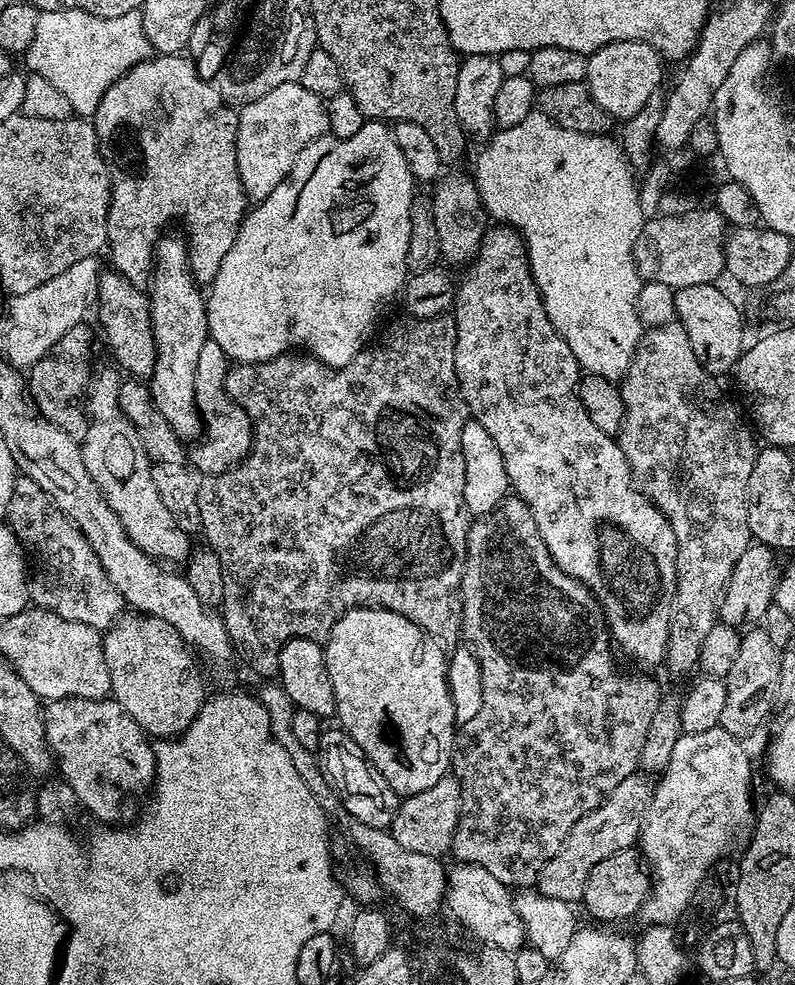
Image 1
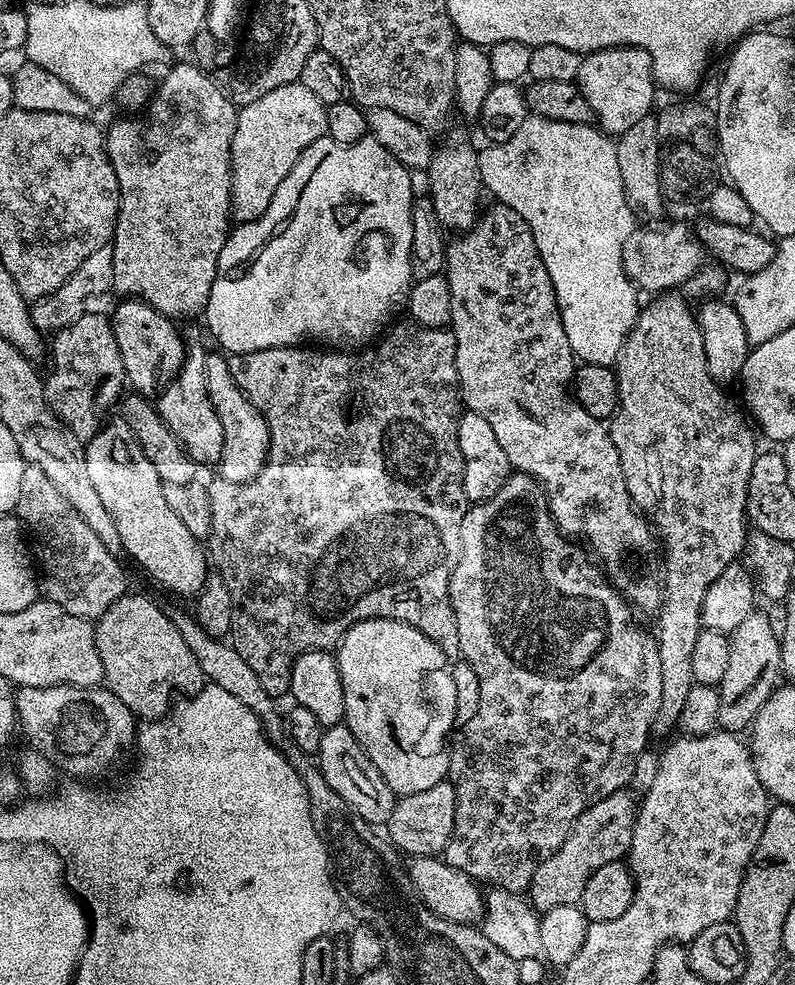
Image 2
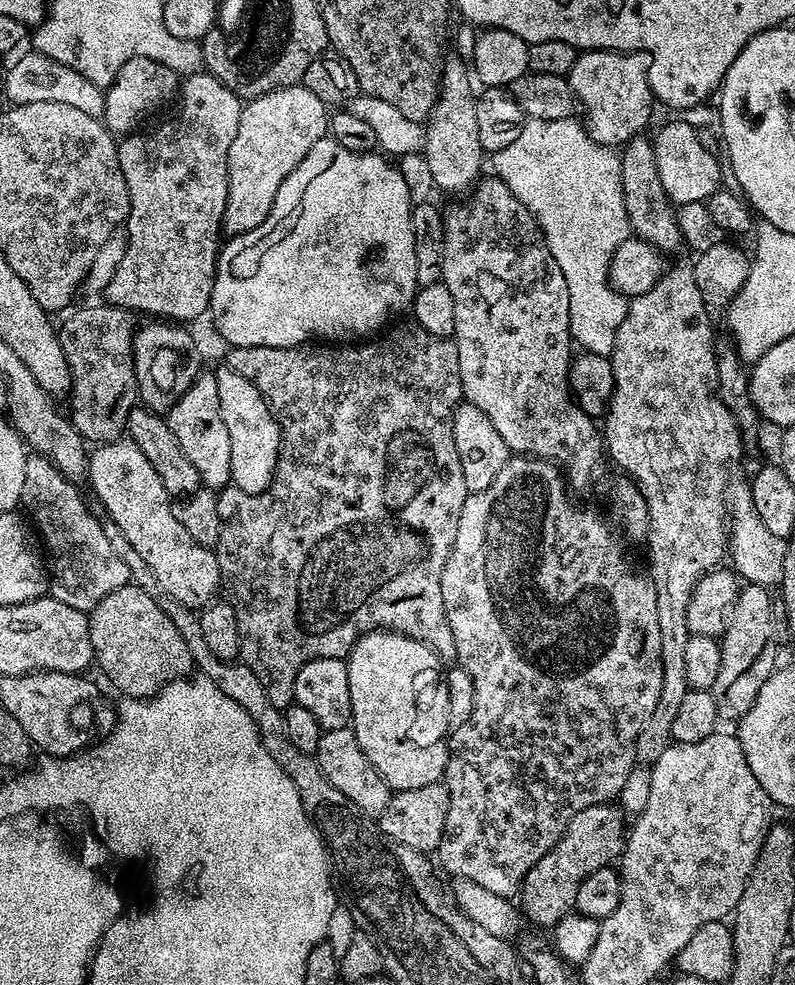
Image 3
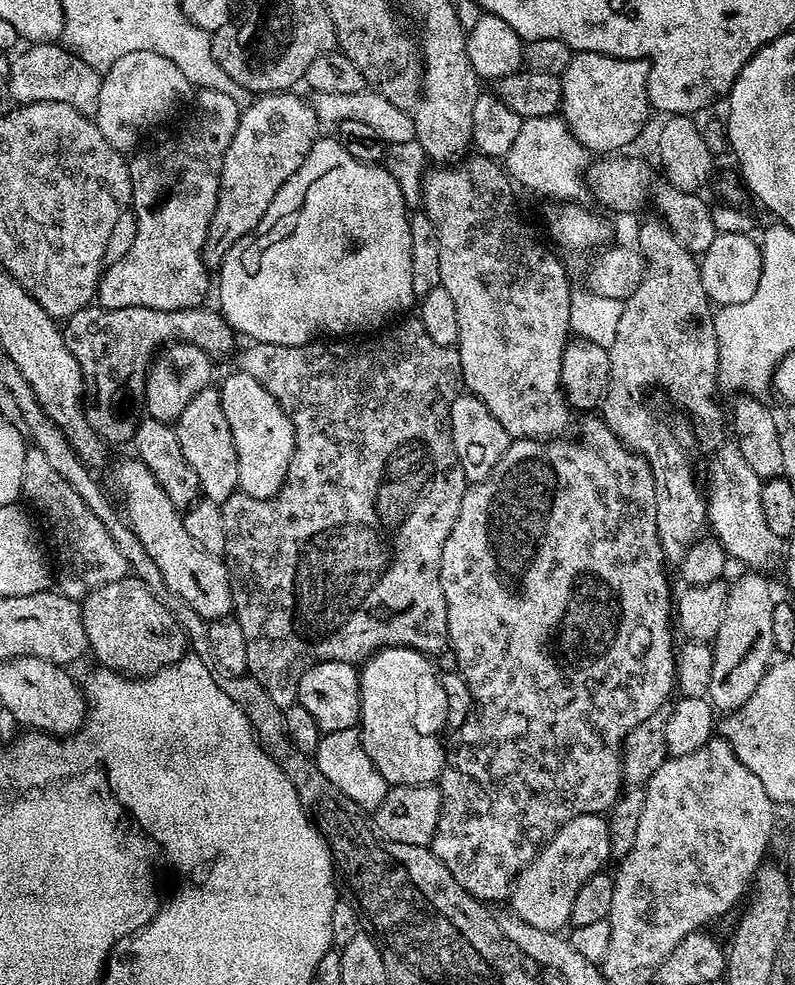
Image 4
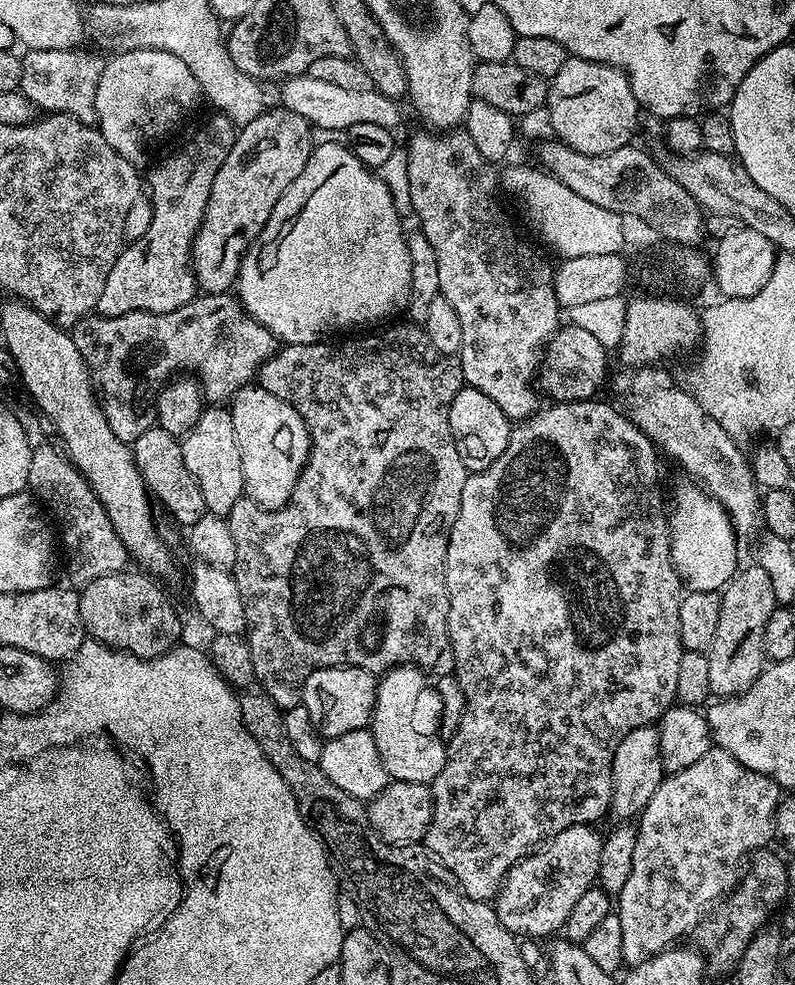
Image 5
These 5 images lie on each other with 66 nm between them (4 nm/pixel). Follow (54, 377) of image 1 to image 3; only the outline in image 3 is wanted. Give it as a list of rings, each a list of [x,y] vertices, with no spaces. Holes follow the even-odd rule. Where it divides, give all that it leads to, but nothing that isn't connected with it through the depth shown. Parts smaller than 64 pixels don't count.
[[[107,302],[71,312],[58,328],[72,375],[70,419],[85,441],[96,446],[109,444],[125,435],[128,416],[138,404],[136,363],[132,357],[134,316],[128,309],[114,308]]]

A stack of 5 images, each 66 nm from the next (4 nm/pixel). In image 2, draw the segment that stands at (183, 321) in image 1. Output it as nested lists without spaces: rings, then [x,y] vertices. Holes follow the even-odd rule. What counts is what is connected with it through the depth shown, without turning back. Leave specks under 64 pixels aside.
[[[189,343],[184,354],[184,363],[180,365],[180,371],[173,380],[168,381],[160,389],[154,403],[162,422],[170,426],[174,438],[186,450],[191,460],[197,465],[215,465],[222,454],[222,422],[218,422],[216,408],[210,402],[210,394],[206,386],[206,374],[204,362],[206,351],[200,344]]]

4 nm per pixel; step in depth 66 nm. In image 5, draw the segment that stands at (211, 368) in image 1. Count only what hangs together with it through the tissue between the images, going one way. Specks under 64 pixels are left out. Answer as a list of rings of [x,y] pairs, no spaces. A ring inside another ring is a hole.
[[[259,386],[240,388],[230,401],[230,411],[234,422],[234,438],[238,438],[238,450],[242,453],[242,478],[244,479],[244,496],[263,508],[277,509],[286,506],[304,464],[308,461],[308,428],[304,419],[282,398],[270,394]]]

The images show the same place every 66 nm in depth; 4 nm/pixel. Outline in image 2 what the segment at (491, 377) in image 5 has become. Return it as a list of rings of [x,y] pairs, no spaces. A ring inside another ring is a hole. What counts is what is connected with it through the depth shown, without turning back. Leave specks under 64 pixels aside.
[[[493,203],[492,209],[479,213],[476,225],[468,232],[461,232],[455,237],[456,240],[447,245],[446,248],[446,275],[450,286],[450,314],[452,323],[450,325],[454,338],[456,339],[456,369],[458,370],[458,382],[460,383],[460,398],[463,407],[469,412],[486,418],[486,423],[494,430],[502,450],[506,454],[509,465],[516,472],[525,472],[540,483],[545,496],[548,497],[548,509],[552,515],[552,520],[556,527],[560,529],[565,537],[584,536],[586,543],[592,547],[592,552],[597,556],[595,559],[602,565],[603,575],[607,583],[611,584],[617,592],[626,600],[630,601],[637,609],[645,608],[646,611],[655,613],[660,607],[662,595],[662,545],[647,519],[638,511],[632,503],[630,494],[626,490],[626,478],[622,474],[622,466],[618,458],[618,450],[612,441],[611,431],[601,421],[596,420],[577,402],[574,395],[574,357],[570,342],[566,342],[566,330],[562,330],[560,321],[560,308],[556,304],[554,286],[550,282],[550,274],[540,257],[538,246],[534,242],[534,234],[522,218],[510,206],[505,204]]]

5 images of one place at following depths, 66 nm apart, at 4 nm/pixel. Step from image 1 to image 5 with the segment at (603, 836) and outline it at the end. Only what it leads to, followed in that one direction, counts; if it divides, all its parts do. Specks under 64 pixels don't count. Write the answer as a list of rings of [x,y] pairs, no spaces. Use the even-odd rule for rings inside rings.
[[[591,824],[570,826],[508,871],[494,897],[494,907],[498,920],[512,935],[551,937],[563,929],[566,918],[570,918],[570,910],[574,910],[574,902],[597,883],[602,836],[596,830]]]

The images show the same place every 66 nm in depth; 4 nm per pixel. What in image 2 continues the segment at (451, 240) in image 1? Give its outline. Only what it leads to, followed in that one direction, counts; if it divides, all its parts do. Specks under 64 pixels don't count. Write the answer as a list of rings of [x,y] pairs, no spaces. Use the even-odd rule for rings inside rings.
[[[448,140],[432,153],[432,161],[426,169],[429,176],[428,195],[434,202],[438,222],[449,233],[459,234],[471,230],[481,211],[480,152],[472,149],[464,140]]]

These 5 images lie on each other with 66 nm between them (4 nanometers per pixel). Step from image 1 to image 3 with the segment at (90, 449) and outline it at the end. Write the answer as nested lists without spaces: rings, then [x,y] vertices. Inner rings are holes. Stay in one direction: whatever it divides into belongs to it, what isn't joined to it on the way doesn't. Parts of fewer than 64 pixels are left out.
[[[121,438],[93,447],[88,457],[86,480],[92,483],[93,494],[108,511],[125,542],[156,579],[155,587],[159,591],[178,598],[178,602],[193,610],[200,610],[217,599],[222,585],[215,551],[194,542],[182,522],[174,518],[173,501],[166,486],[162,486],[162,478],[158,478],[154,466],[146,462],[146,454],[138,450],[132,439]]]

